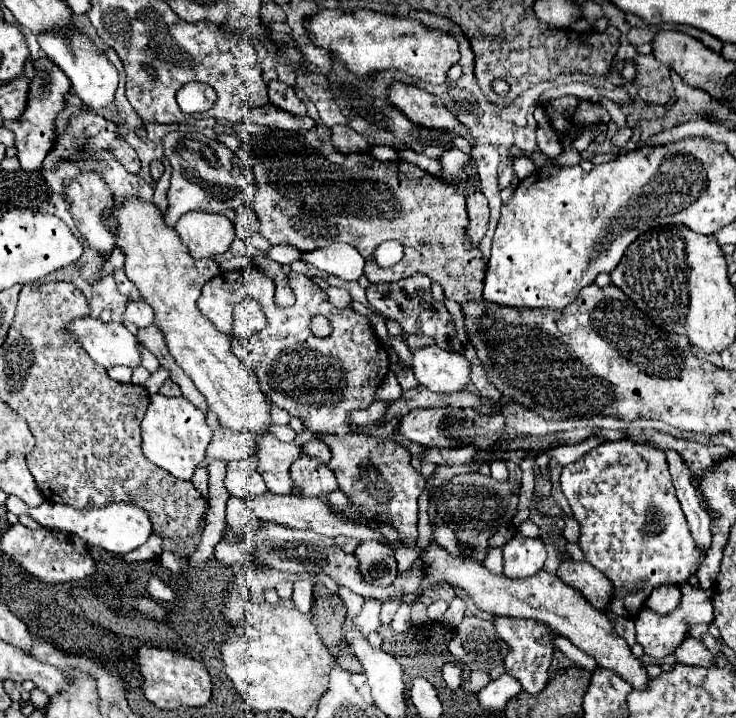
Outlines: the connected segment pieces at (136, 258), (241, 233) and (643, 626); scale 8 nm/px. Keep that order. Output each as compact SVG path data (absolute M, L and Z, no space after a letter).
M129 198L129 202L117 206L113 220L107 224L111 228L113 224L117 226L117 246L127 256L125 274L153 308L155 324L165 336L169 354L205 396L209 410L219 416L221 426L235 432L267 430L271 426L273 404L261 392L257 376L233 354L231 336L219 332L197 308L201 288L219 274L219 266L211 256L201 260L191 258L177 232L167 228L161 218L163 214L155 204L145 206L137 198Z
M249 206L237 210L237 218L233 224L235 224L235 236L237 238L249 238L251 234L259 232L257 214L253 210L249 210Z
M685 584L683 596L681 596L681 606L673 614L659 616L647 606L641 608L641 612L635 616L635 626L637 626L637 642L643 646L645 654L651 658L663 658L667 654L673 654L673 650L681 644L681 640L687 636L689 626L693 624L709 624L713 622L713 604L711 604L711 594L705 594L701 588L691 588Z

